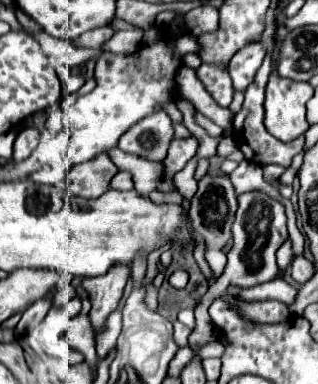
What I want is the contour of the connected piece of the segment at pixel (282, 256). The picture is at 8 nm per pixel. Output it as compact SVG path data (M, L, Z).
M288 240L288 242L284 242L284 246L278 250L278 268L280 268L280 272L286 270L286 266L290 264L290 260L292 260L292 242Z

